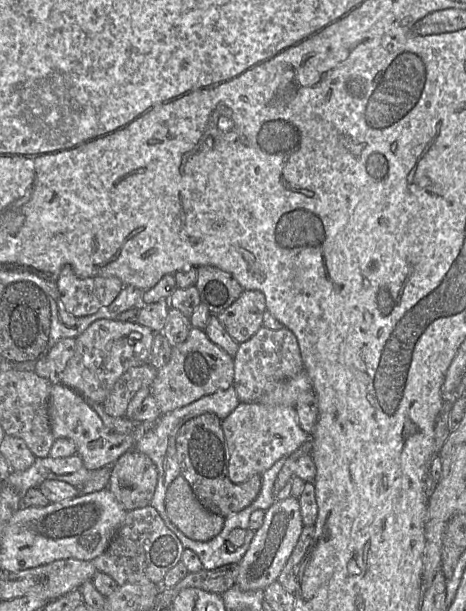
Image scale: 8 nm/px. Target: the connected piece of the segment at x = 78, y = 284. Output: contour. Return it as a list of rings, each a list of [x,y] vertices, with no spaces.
[[[69,265],[62,268],[56,284],[65,309],[76,317],[94,314],[110,305],[124,287],[114,276],[78,277]]]

